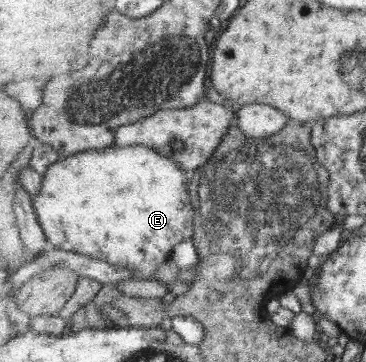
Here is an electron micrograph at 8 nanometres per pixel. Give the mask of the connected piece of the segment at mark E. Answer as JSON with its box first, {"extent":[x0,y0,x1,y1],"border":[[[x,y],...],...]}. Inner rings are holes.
{"extent":[33,144,198,280],"border":[[[111,144],[104,149],[63,155],[44,175],[39,196],[33,196],[33,207],[50,247],[89,255],[115,264],[117,268],[127,268],[135,272],[133,279],[136,280],[151,280],[157,276],[157,270],[171,259],[173,248],[181,242],[191,241],[195,234],[198,214],[191,202],[189,180],[178,162],[155,148]]]}

